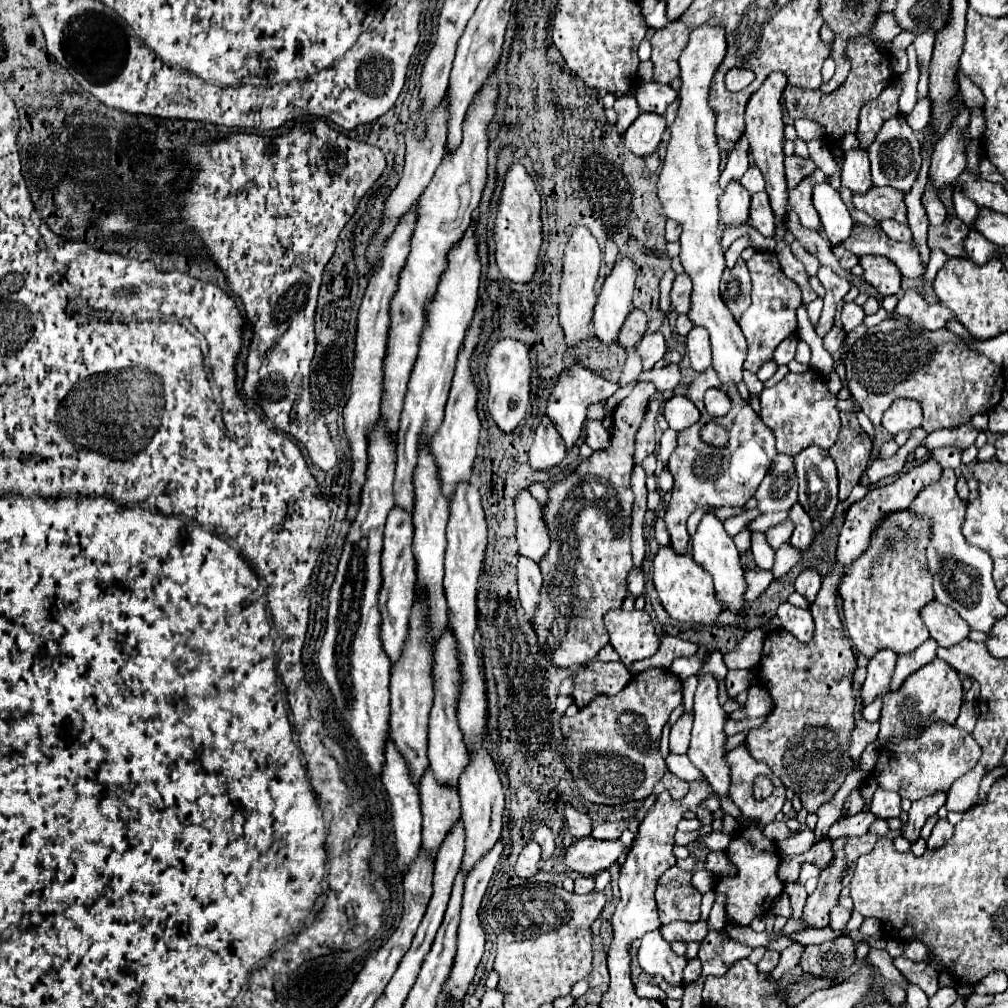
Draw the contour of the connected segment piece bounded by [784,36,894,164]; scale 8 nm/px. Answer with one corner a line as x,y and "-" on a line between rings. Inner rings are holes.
868,36
849,40
846,52
852,62
852,70
848,74
848,80
832,94
822,94
820,90
802,90
796,86
786,86
786,90
784,90
784,106
786,106
788,116
794,120
796,118
810,118
810,120
818,122
820,126
824,126
828,142
834,142
834,146
830,146
830,148
832,148
832,154
838,164
842,164
842,152
838,150
836,142
840,142
840,138
844,134
856,132
860,108
866,102
878,98
878,94
894,80
894,74
890,72
890,54
880,52

